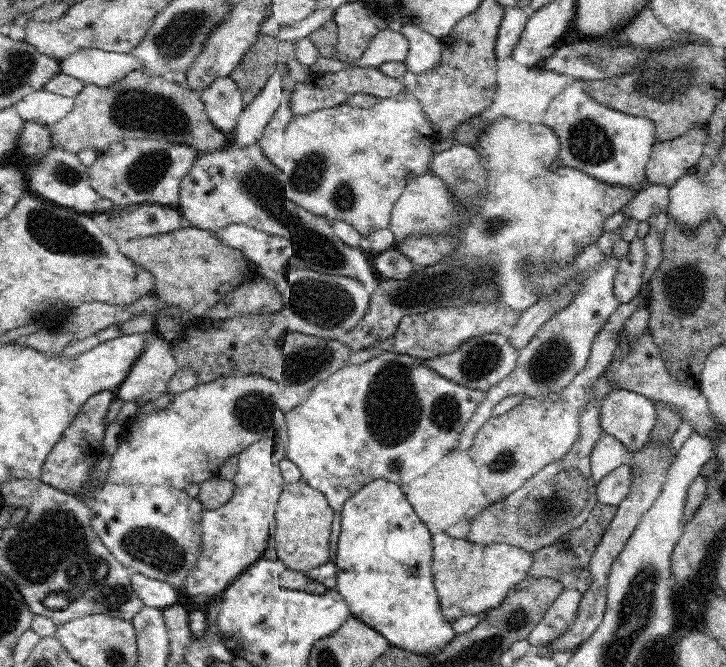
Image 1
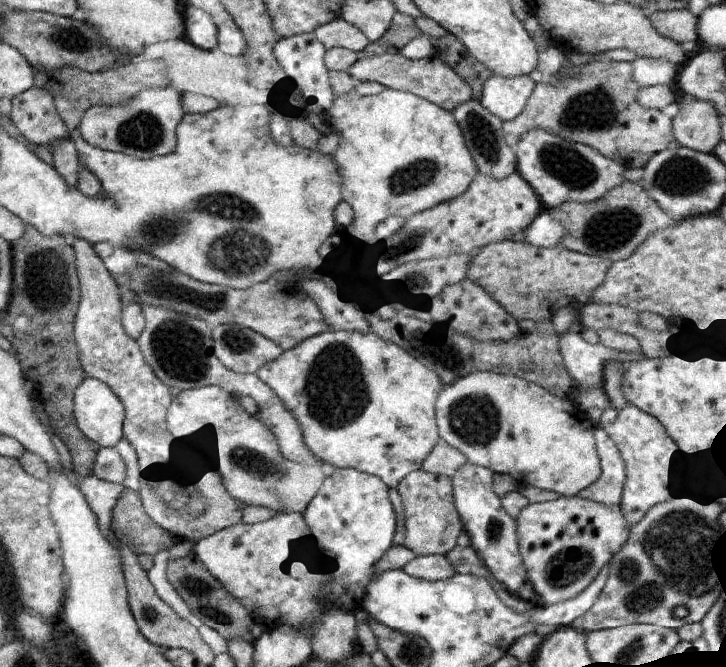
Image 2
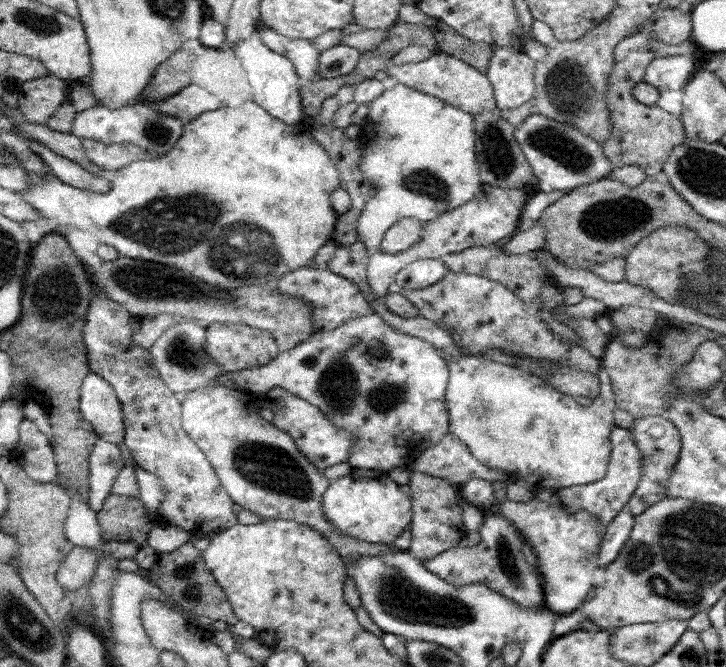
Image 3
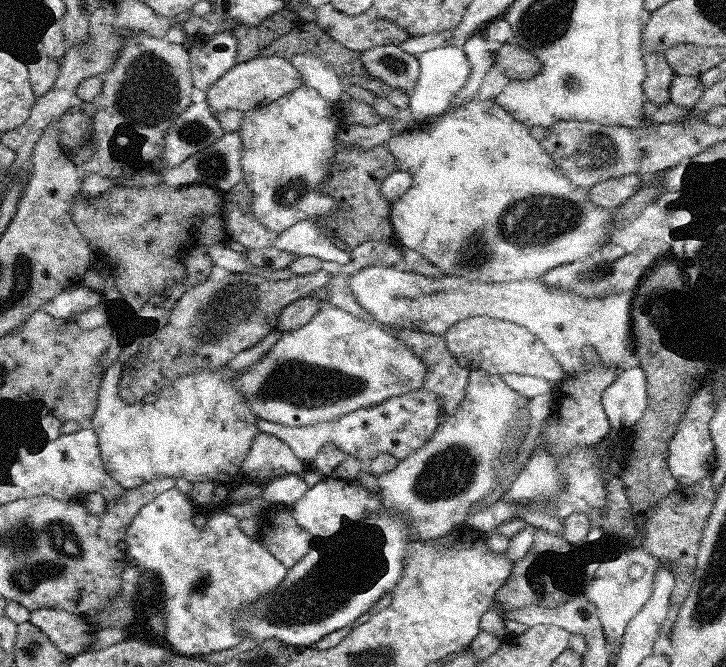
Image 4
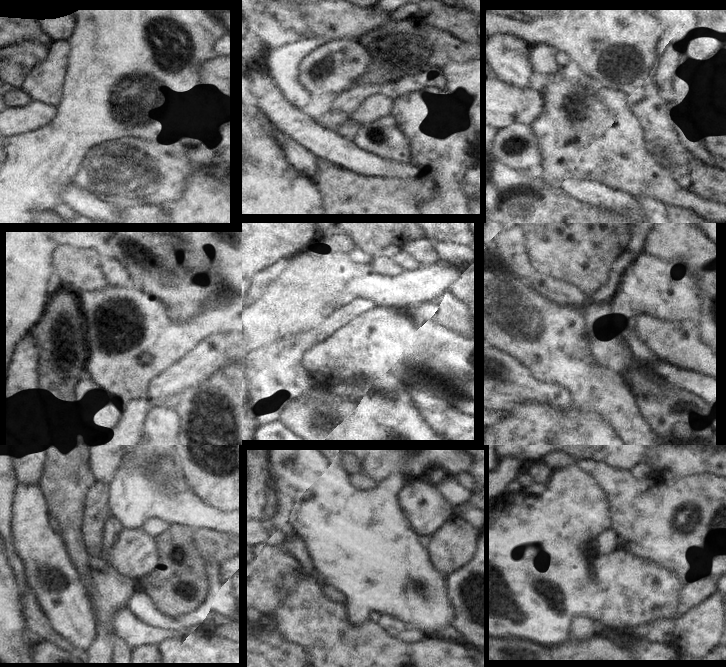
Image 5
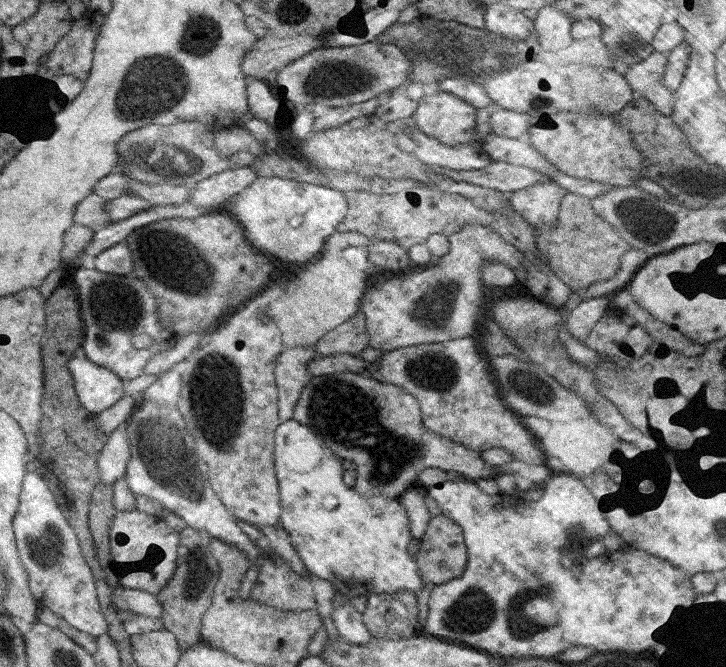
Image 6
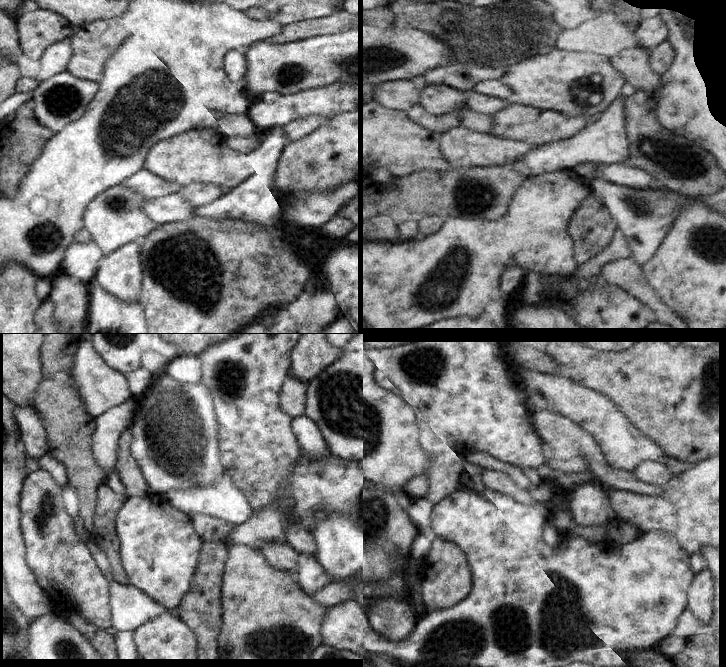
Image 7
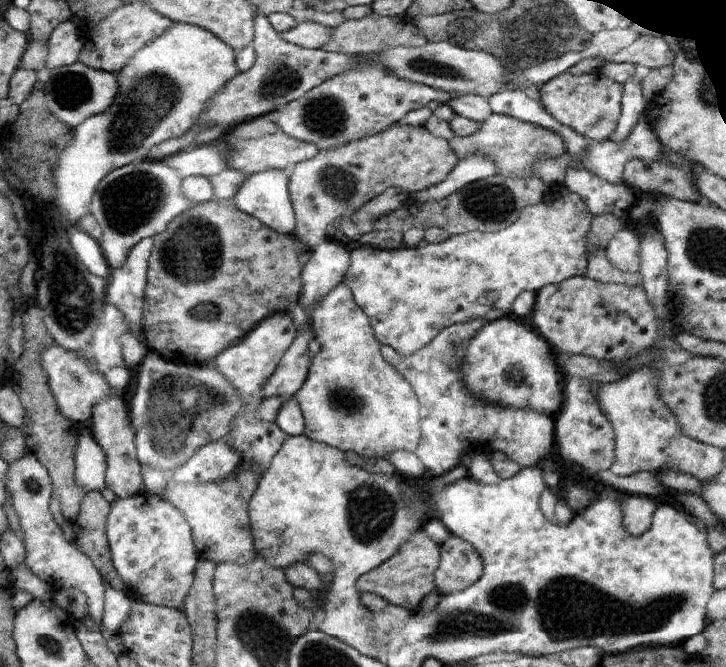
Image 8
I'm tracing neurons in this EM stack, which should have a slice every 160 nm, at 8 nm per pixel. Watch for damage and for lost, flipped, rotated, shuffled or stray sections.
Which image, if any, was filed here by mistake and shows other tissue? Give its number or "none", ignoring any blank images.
none

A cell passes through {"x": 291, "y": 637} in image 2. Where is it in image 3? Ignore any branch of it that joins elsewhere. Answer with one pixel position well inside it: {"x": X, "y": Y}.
{"x": 291, "y": 666}

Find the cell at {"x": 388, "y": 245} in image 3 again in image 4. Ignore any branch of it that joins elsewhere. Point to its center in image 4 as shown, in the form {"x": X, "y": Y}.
{"x": 303, "y": 239}

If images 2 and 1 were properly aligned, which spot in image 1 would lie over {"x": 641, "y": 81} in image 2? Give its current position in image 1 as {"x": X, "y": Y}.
{"x": 83, "y": 68}

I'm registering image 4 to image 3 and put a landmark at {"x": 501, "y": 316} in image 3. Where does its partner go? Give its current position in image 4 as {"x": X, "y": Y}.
{"x": 224, "y": 316}

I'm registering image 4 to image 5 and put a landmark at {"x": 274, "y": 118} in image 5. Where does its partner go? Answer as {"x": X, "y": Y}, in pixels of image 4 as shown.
{"x": 442, "y": 121}

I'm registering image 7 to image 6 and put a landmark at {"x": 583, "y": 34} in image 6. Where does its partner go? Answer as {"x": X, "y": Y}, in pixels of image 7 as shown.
{"x": 576, "y": 20}

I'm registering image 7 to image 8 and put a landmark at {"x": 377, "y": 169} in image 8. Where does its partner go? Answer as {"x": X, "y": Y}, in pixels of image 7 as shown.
{"x": 370, "y": 155}

